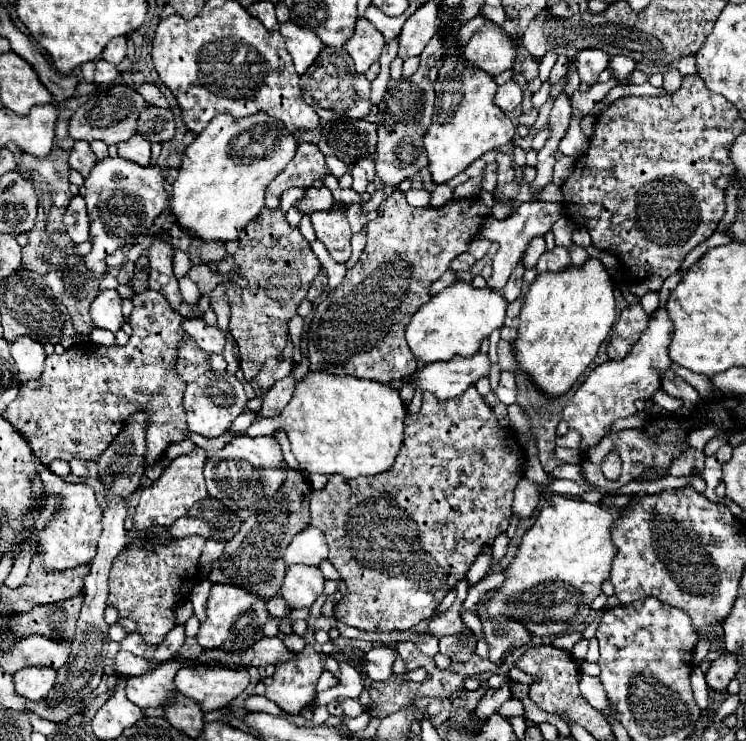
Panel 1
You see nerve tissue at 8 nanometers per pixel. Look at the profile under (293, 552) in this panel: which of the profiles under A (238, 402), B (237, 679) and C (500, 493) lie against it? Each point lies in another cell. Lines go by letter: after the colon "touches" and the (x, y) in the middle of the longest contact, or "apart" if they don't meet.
A: apart
B: apart
C: touches (324, 536)

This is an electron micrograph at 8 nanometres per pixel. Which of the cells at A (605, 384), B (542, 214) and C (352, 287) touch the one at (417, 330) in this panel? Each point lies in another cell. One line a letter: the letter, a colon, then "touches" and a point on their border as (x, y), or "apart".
A: apart
B: touches (492, 289)
C: touches (405, 328)

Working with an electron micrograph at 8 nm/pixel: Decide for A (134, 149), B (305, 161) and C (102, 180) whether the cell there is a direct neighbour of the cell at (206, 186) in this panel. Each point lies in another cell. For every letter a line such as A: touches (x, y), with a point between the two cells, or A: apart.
A: apart
B: touches (277, 176)
C: touches (169, 197)

